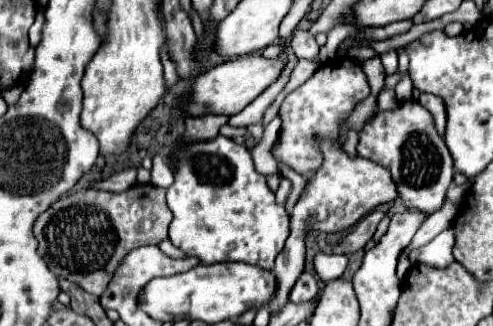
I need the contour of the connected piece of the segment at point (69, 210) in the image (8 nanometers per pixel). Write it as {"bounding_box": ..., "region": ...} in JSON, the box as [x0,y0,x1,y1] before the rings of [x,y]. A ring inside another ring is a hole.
{"bounding_box":[33,183,171,297],"region":[[[149,183],[133,185],[119,193],[79,189],[77,193],[63,195],[43,211],[33,225],[33,235],[39,241],[39,255],[57,277],[73,281],[87,293],[99,297],[129,251],[141,245],[159,245],[167,239],[171,219],[165,189]]]}

